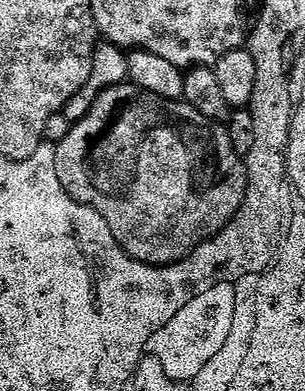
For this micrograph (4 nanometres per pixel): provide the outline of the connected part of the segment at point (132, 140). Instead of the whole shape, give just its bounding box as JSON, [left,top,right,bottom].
[55,97,249,267]

